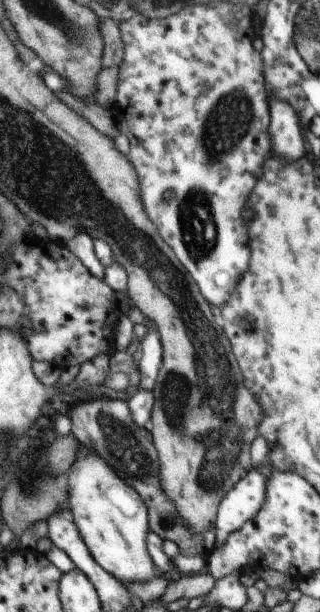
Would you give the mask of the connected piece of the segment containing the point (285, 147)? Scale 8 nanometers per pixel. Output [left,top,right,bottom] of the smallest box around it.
[269,100,304,163]

